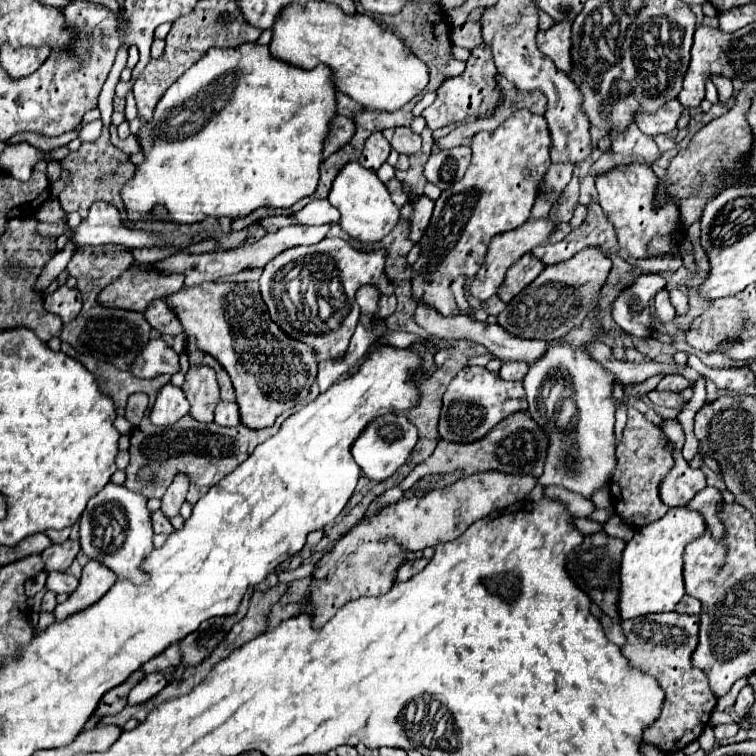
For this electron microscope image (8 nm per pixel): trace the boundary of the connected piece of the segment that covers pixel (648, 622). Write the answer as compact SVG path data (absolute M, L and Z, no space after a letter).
M659 612L635 620L625 620L621 622L621 628L627 638L621 646L623 656L629 658L631 666L655 676L665 690L661 716L651 728L645 730L645 740L665 752L683 750L689 742L701 736L707 722L707 716L703 714L711 714L717 704L717 698L709 688L707 676L691 664L691 654L695 652L699 642L699 616Z

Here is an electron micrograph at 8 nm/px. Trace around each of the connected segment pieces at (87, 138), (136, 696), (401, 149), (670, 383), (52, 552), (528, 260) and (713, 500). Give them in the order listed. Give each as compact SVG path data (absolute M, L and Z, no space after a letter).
M95 120L95 122L83 124L83 126L79 128L77 136L79 136L79 140L83 140L83 142L93 142L93 140L97 140L97 138L99 138L99 134L101 134L101 128L103 128L101 120Z
M153 672L147 674L129 694L129 704L141 704L145 700L149 700L151 696L155 696L159 690L163 690L167 684L165 676L161 672Z
M397 128L397 134L393 136L391 146L399 154L417 154L421 150L421 136L413 134L411 128Z
M673 374L669 378L663 378L661 384L657 384L657 390L671 390L671 392L683 392L685 388L691 388L693 382L687 380L681 374Z
M65 540L61 544L51 544L41 554L45 562L45 572L65 572L79 554L79 550L81 550L79 540Z
M523 254L521 260L517 260L505 274L505 280L503 280L497 296L503 302L509 302L525 286L529 286L529 282L533 282L533 278L537 278L543 272L543 268L545 268L545 264L537 262L537 258L531 258L531 254Z
M703 488L699 494L695 494L693 500L689 500L687 508L699 512L705 518L705 522L713 526L713 532L721 536L721 524L717 522L717 510L721 508L721 504L723 504L723 498L717 488Z

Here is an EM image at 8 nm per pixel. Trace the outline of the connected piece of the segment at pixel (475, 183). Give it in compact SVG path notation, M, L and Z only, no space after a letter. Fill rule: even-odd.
M517 110L517 114L513 114L509 120L505 120L495 132L477 132L473 136L473 142L471 142L473 158L471 158L471 164L469 164L465 176L453 188L441 192L441 196L435 200L435 210L429 220L429 226L427 226L425 234L421 236L421 240L417 242L417 246L421 248L421 254L411 270L411 298L415 302L429 306L443 316L459 314L459 308L449 290L451 282L459 276L473 278L477 274L477 270L481 268L485 248L491 242L491 238L497 234L515 230L523 222L527 222L533 202L535 202L533 186L537 186L537 178L543 178L543 174L547 172L547 168L551 164L549 142L551 142L551 138L549 138L545 118L537 116L537 114L529 114L529 110ZM525 168L533 168L537 172L535 178L525 178L523 176Z

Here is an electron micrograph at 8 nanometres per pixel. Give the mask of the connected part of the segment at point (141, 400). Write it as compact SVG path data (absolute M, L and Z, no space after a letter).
M133 394L127 402L127 408L125 408L125 418L137 426L145 414L145 408L147 408L147 396L145 394Z

